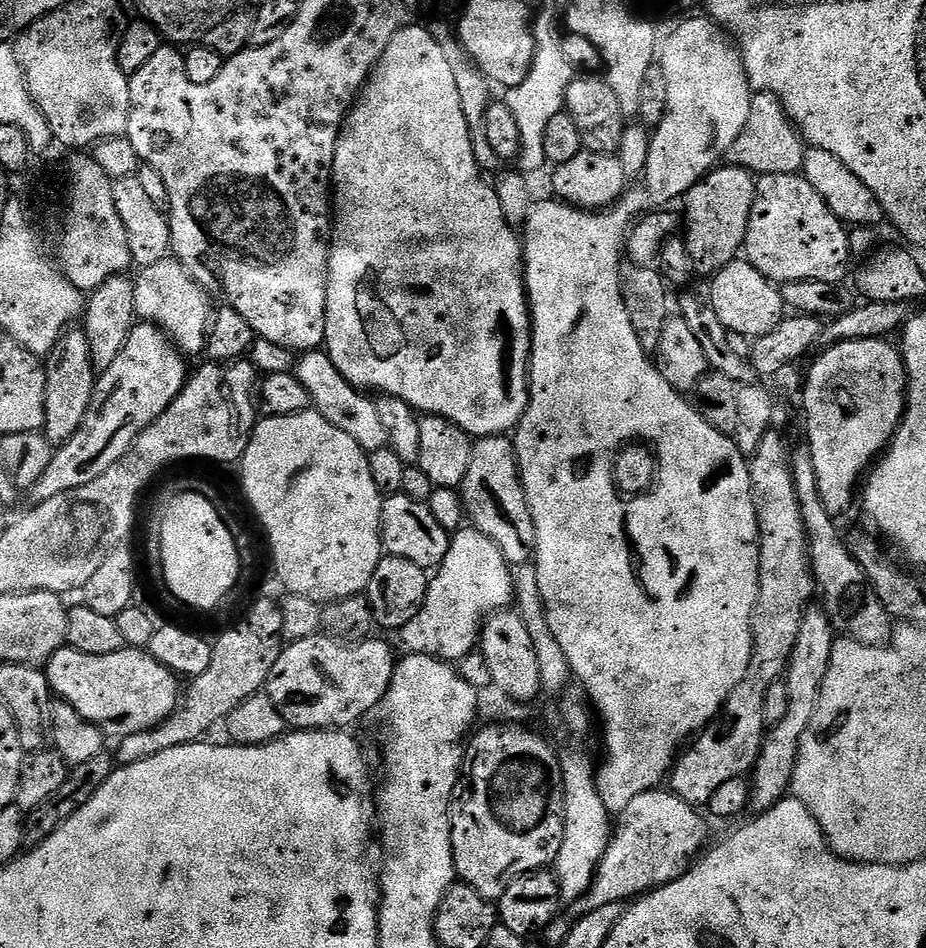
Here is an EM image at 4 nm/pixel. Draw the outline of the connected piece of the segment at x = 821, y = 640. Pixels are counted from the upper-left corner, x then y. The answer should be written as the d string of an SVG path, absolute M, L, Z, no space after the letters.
M816 606L809 607L804 613L798 630L798 640L794 642L794 652L790 654L788 668L782 677L786 686L786 698L790 698L790 706L782 722L773 724L767 729L756 764L750 773L752 785L750 808L756 814L770 810L789 795L794 778L794 766L798 762L802 734L806 734L806 726L810 726L810 718L814 718L814 710L818 706L818 694L822 690L826 670L830 670L834 629L828 620L828 615L819 607L814 607Z

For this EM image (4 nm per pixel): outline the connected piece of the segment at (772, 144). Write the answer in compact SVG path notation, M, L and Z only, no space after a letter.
M756 92L750 102L750 118L742 126L742 134L734 138L726 160L733 168L744 168L757 177L770 174L797 175L804 161L806 141L788 118L782 102L769 92Z

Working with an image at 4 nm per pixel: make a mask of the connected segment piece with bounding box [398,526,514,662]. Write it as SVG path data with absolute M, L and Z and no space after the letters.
M471 526L461 527L448 541L446 558L440 567L435 569L434 575L428 581L428 593L422 602L422 610L406 622L404 628L399 629L398 636L404 639L407 651L414 656L433 656L435 660L458 662L466 654L477 651L480 630L485 620L496 612L505 611L514 600L514 572L502 558L502 550L486 538L477 528Z

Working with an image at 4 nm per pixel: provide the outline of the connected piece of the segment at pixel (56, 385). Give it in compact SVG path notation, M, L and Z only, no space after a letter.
M72 328L64 332L61 339L46 357L46 418L43 433L53 447L60 447L78 430L92 401L95 388L96 369L90 358L89 342L83 329Z

